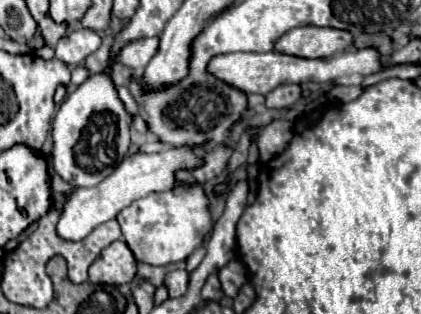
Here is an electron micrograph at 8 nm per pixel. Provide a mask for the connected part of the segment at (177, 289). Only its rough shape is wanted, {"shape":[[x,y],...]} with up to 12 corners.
{"shape":[[174,270],[166,276],[170,298],[186,294],[190,274]]}

